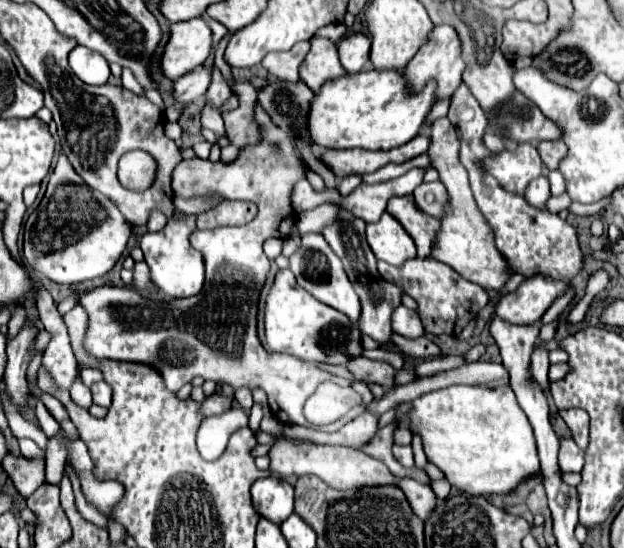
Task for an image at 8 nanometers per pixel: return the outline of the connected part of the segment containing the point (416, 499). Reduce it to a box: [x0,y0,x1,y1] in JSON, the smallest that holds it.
[398,478,436,520]

